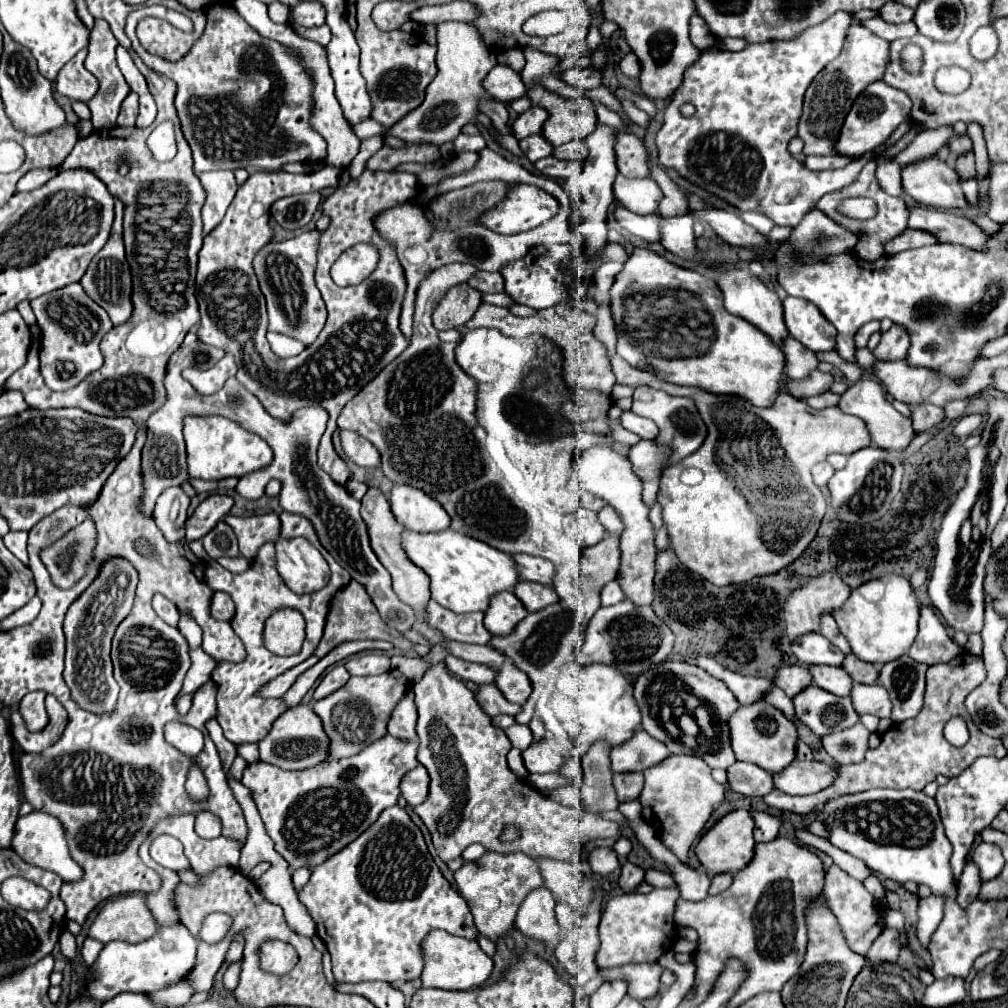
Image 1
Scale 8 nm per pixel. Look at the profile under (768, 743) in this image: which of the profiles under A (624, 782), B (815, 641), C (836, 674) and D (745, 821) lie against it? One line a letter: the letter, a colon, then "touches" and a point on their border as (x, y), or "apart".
A: apart
B: apart
C: apart
D: apart

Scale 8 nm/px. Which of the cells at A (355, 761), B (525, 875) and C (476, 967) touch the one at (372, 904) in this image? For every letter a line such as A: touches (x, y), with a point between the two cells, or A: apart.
A: touches (357, 837)
B: touches (469, 908)
C: touches (444, 931)

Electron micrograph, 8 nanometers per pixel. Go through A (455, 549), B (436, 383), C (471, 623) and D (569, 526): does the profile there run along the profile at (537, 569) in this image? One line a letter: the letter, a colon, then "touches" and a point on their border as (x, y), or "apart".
A: touches (515, 567)
B: touches (525, 553)
C: apart
D: apart

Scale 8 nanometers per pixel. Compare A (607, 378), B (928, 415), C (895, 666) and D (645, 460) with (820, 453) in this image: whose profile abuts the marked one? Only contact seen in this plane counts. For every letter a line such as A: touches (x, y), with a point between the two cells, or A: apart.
A: touches (612, 371)
B: apart
C: apart
D: touches (659, 485)

